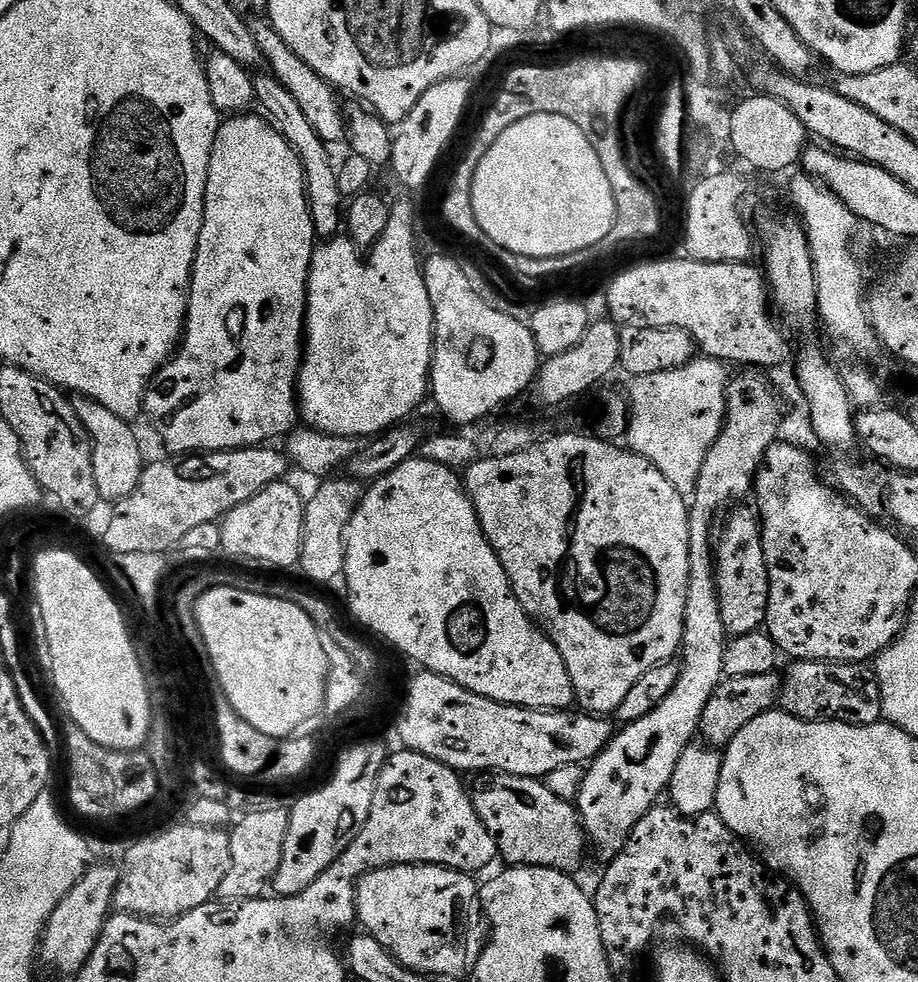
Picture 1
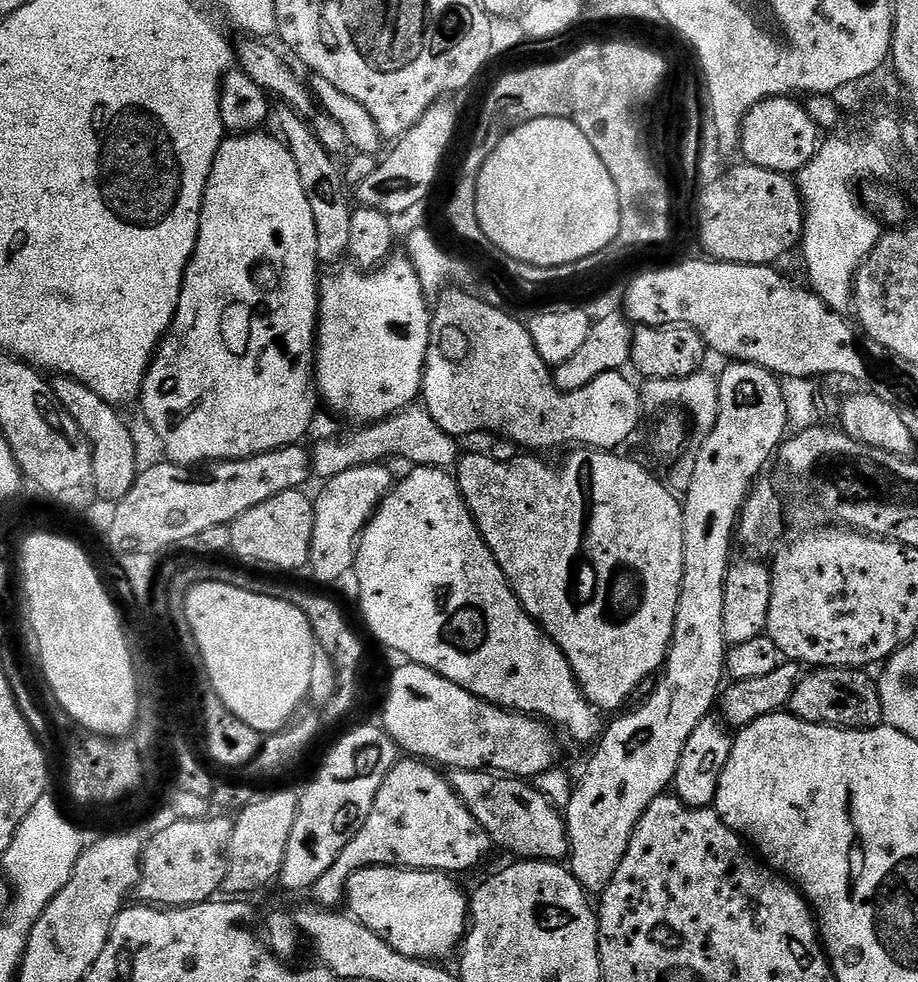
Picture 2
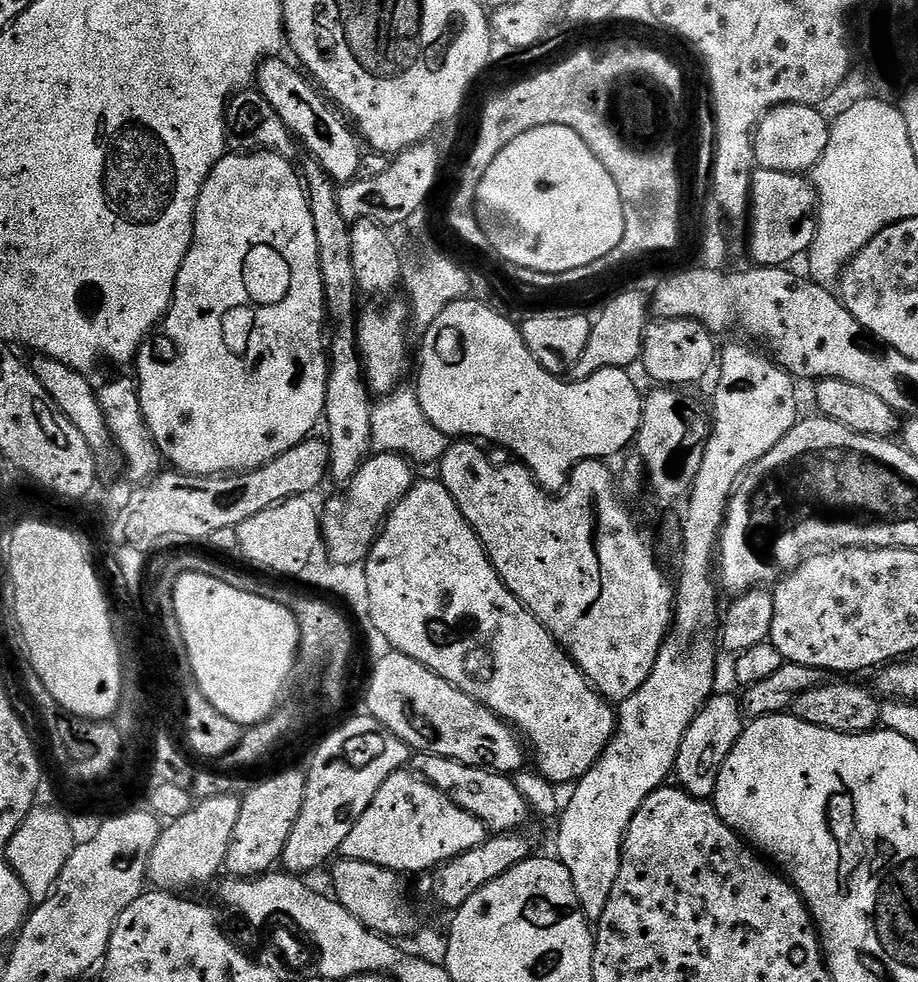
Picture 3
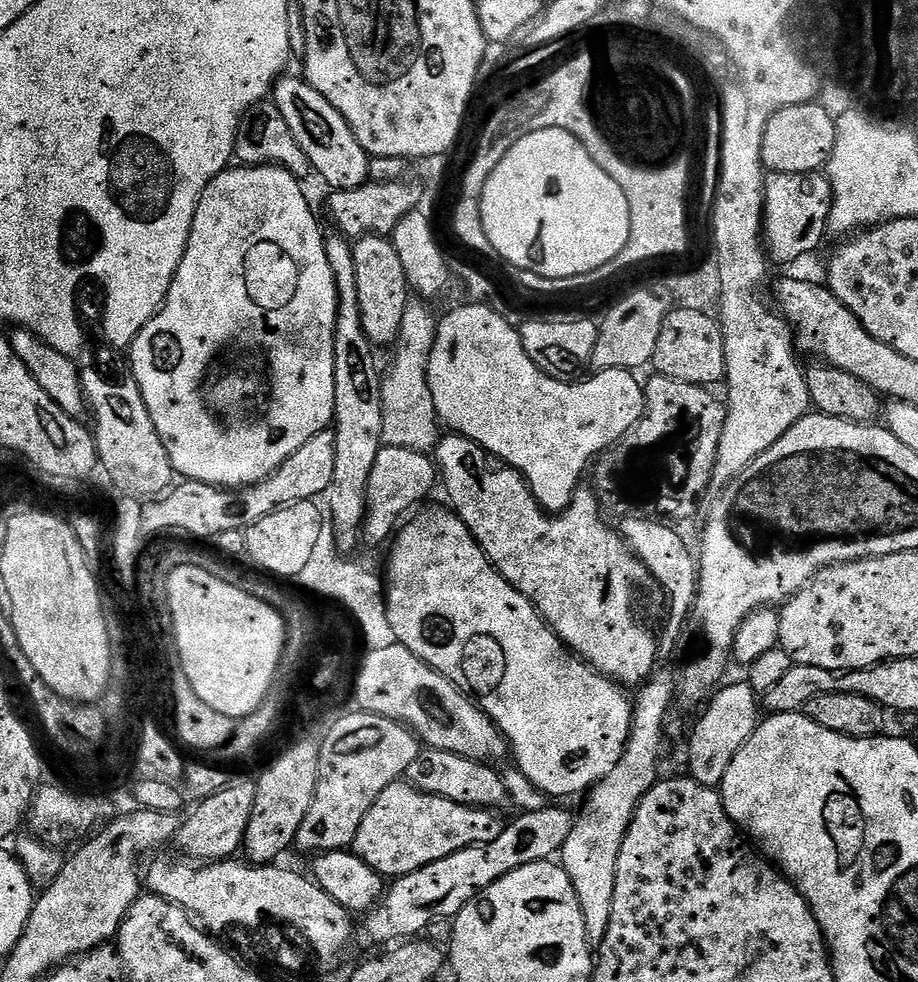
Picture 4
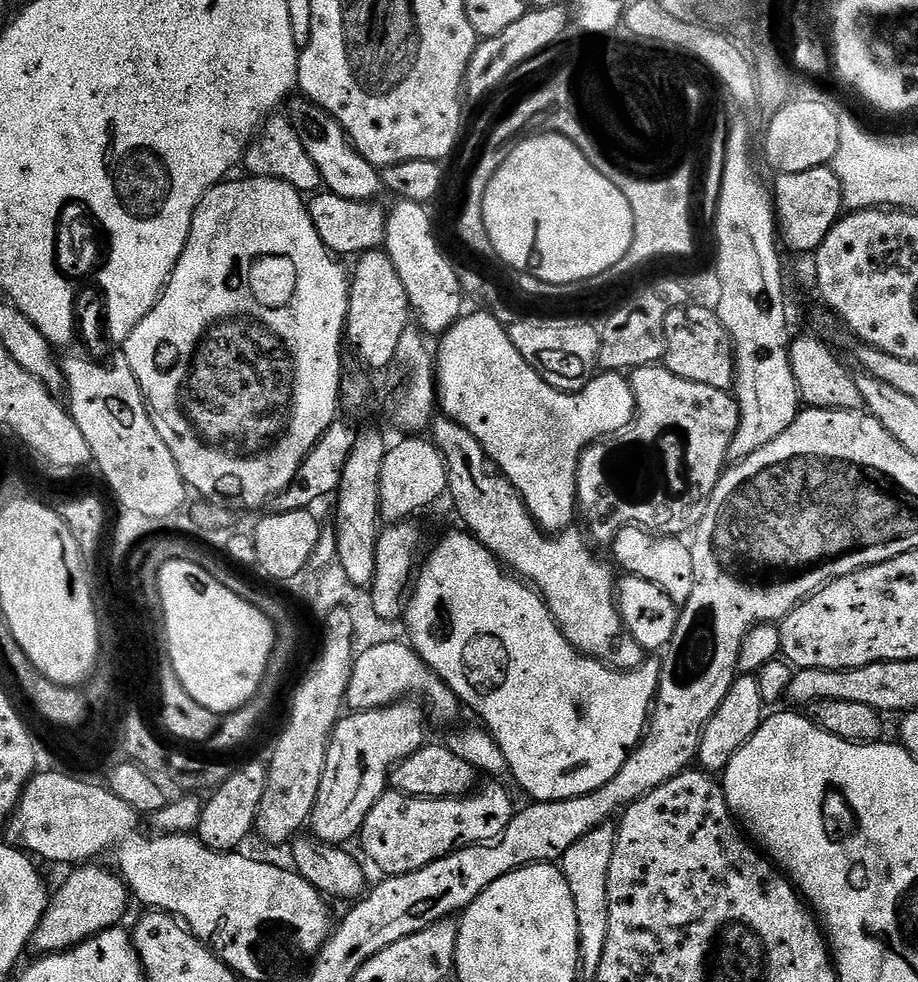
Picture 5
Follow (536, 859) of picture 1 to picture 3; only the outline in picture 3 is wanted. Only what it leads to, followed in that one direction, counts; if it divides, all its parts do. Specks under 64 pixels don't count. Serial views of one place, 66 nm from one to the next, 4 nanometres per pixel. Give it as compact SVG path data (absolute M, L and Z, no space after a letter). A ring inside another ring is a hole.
M429 752L415 753L411 757L410 768L417 776L430 782L430 786L434 786L439 792L446 794L446 798L450 798L450 802L454 802L462 810L474 814L474 818L478 818L488 827L489 833L505 834L525 827L523 824L527 822L528 814L530 816L530 807L526 798L522 798L522 794L518 794L515 779L499 772L489 772L486 768L466 766L462 762L447 760L438 754Z

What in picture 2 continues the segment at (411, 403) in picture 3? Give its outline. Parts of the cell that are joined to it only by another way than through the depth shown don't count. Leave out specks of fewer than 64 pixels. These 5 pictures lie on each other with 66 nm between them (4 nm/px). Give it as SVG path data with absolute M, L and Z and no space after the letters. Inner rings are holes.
M409 406L402 412L395 412L385 420L378 420L359 429L353 436L348 436L344 444L340 440L320 440L311 445L312 476L323 482L342 474L346 470L354 470L359 464L379 464L387 461L387 456L401 456L409 460L409 465L422 468L455 469L461 455L457 437L446 434L430 418L427 408L423 406Z

